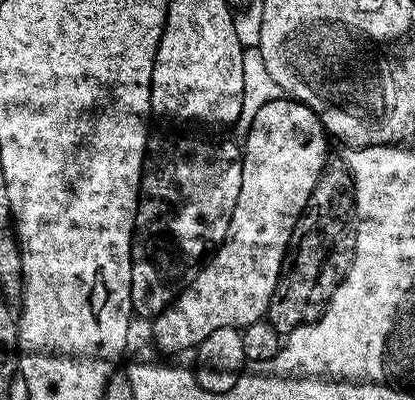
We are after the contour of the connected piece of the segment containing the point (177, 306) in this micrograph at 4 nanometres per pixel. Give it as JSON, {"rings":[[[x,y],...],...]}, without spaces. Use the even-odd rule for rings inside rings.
{"rings":[[[279,99],[277,101],[269,101],[264,103],[264,107],[260,107],[260,111],[256,111],[256,119],[252,119],[252,127],[248,131],[248,135],[244,139],[244,148],[242,149],[242,182],[240,183],[240,199],[236,199],[236,211],[232,211],[232,219],[230,226],[226,232],[226,237],[222,240],[221,245],[214,250],[212,256],[193,274],[192,280],[183,288],[182,292],[174,298],[171,305],[153,318],[154,325],[154,341],[166,353],[180,353],[184,349],[190,351],[197,350],[198,345],[204,339],[208,339],[208,335],[212,335],[212,331],[220,331],[220,327],[234,327],[241,331],[247,325],[263,320],[267,316],[270,308],[270,300],[276,291],[276,283],[278,276],[282,270],[282,260],[286,257],[286,249],[290,245],[290,236],[296,227],[296,223],[300,219],[300,215],[306,210],[308,199],[312,195],[312,191],[316,187],[316,183],[320,179],[322,170],[327,168],[326,161],[326,141],[328,142],[328,134],[323,129],[320,119],[310,108],[303,105],[301,101],[293,99]]]}

